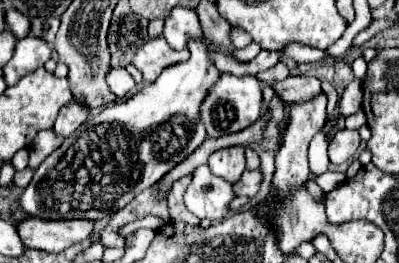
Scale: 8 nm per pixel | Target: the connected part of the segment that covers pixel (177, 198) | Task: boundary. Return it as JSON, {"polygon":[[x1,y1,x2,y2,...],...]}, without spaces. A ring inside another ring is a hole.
{"polygon":[[188,174,188,176,174,182,174,186,172,186,170,194,168,194,168,210,170,210,170,216,176,218,176,220,182,220,186,224,200,224,200,220,190,210,186,210,186,206,182,202,184,190,188,188,190,180,192,180,192,174]]}

